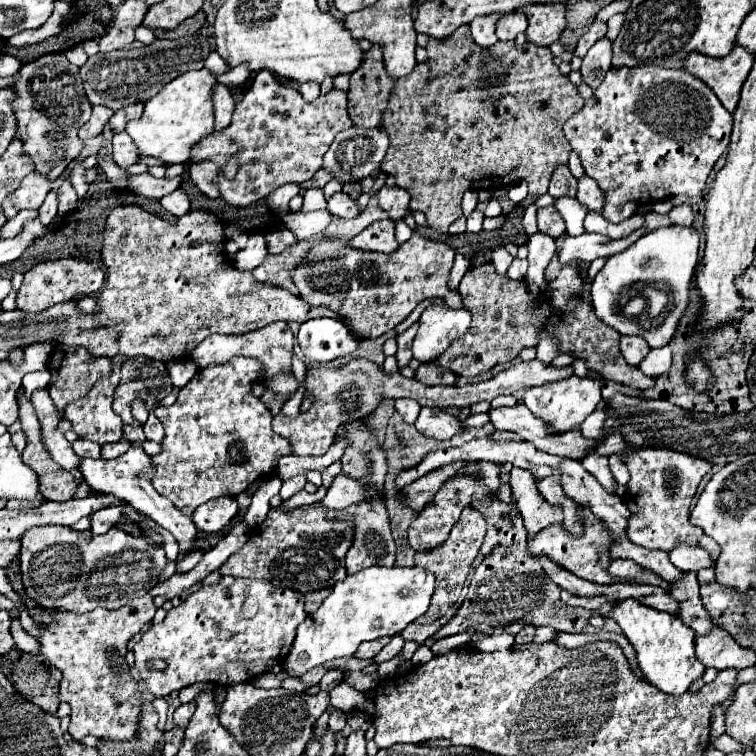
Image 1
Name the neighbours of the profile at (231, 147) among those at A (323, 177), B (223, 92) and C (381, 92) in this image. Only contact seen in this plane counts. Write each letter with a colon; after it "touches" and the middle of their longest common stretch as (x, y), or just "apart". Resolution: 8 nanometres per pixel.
A: touches (311, 177)
B: touches (230, 122)
C: touches (347, 110)

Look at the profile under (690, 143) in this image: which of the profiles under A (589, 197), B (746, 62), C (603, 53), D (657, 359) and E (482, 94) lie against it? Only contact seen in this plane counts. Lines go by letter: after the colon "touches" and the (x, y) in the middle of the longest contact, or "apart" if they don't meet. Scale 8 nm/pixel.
A: touches (600, 189)
B: touches (710, 89)
C: touches (603, 79)
D: apart
E: touches (566, 121)

